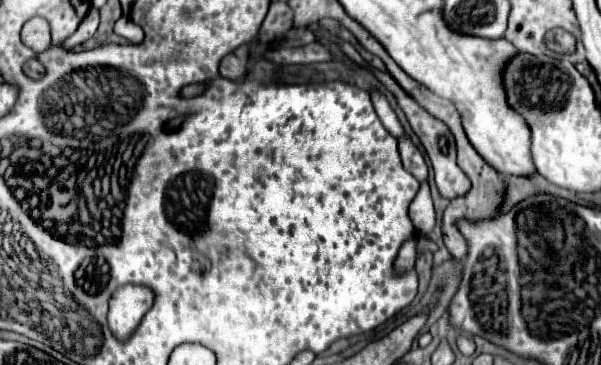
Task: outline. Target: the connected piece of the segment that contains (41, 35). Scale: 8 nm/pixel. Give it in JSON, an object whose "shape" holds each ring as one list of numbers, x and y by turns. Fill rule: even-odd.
{"shape":[[35,17,23,25,21,31,23,43,27,43,33,51,45,51,51,45,51,37,47,33,47,21,41,17]]}

